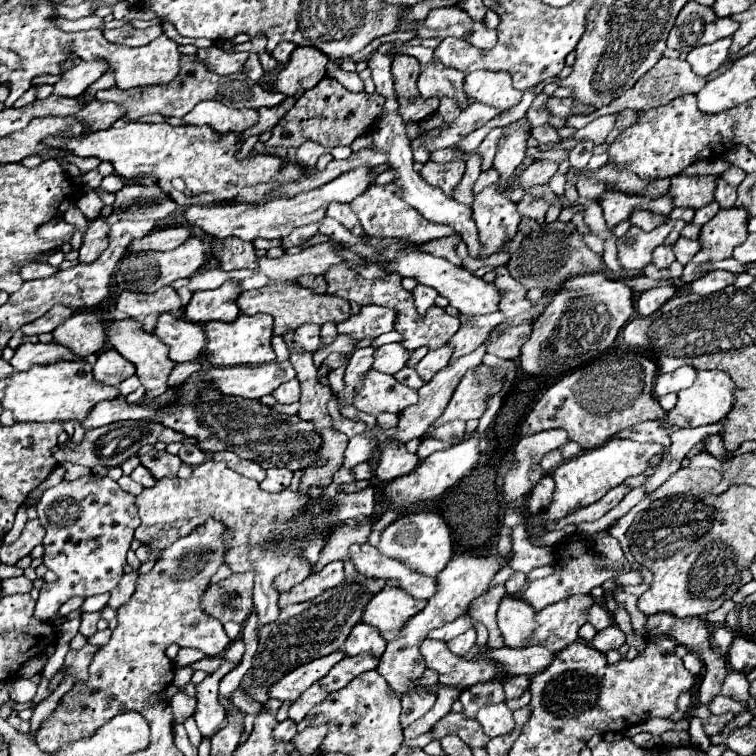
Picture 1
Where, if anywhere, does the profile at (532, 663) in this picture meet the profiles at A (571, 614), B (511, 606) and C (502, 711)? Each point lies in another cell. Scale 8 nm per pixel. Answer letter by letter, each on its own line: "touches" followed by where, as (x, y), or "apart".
A: touches (543, 645)
B: touches (515, 647)
C: apart

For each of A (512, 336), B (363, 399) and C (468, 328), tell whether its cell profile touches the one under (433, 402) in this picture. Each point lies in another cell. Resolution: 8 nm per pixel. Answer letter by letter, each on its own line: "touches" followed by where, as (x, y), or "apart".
A: touches (488, 344)
B: touches (412, 404)
C: touches (473, 349)

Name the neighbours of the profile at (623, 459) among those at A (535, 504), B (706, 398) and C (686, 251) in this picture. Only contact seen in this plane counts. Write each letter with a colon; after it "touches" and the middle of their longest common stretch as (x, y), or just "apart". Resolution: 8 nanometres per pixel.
A: touches (552, 494)
B: touches (644, 442)
C: apart

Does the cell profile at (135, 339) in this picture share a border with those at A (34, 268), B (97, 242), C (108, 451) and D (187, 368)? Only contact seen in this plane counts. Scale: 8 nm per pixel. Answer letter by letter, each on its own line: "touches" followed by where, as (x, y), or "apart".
A: apart
B: apart
C: apart
D: touches (168, 375)

